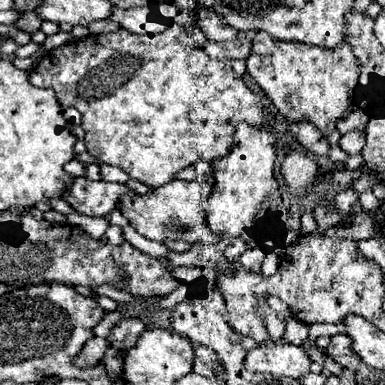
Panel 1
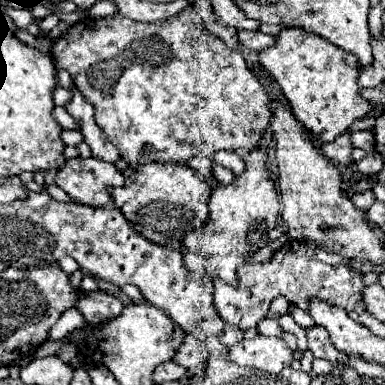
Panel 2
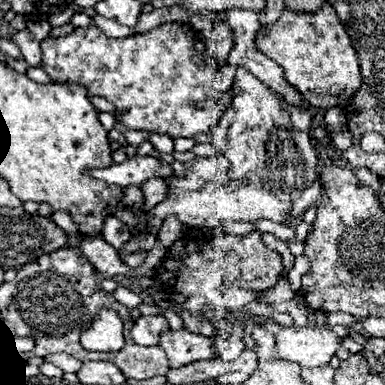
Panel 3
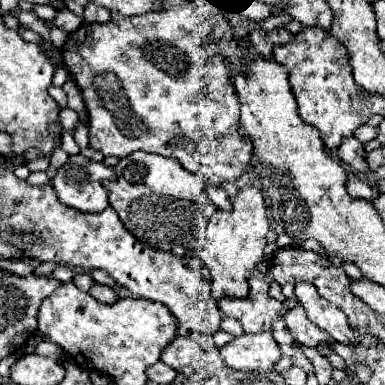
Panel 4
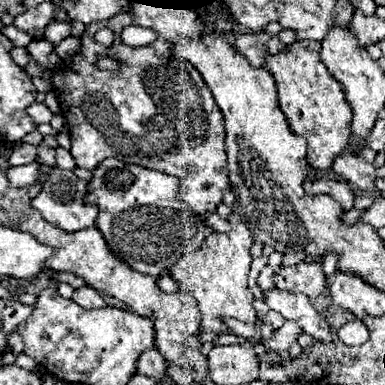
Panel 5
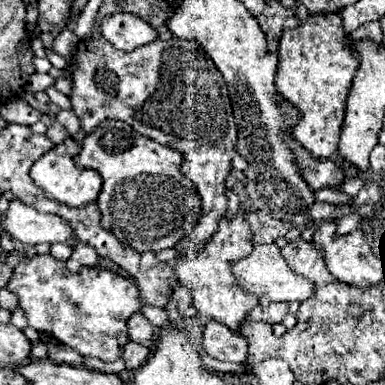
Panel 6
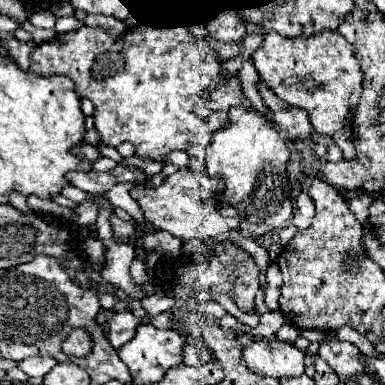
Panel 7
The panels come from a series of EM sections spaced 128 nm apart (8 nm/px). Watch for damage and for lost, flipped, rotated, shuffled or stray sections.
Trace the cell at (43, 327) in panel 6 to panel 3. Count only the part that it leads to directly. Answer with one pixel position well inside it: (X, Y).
(182, 348)

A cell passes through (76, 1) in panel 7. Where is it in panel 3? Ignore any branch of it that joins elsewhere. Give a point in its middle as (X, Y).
(124, 8)

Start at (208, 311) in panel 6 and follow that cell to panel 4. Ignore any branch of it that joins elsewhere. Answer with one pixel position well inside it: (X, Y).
(235, 241)

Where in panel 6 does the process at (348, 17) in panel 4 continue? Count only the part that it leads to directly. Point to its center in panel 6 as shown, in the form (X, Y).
(375, 80)

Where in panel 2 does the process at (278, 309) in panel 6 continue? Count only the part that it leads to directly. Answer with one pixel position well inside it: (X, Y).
(318, 337)

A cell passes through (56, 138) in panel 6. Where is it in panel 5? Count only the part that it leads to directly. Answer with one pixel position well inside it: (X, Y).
(46, 155)

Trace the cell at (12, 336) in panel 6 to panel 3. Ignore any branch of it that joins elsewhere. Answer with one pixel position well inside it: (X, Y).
(92, 374)

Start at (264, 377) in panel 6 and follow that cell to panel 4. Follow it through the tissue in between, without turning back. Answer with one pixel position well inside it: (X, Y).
(296, 376)

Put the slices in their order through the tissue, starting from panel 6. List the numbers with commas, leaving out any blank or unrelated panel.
6, 5, 4, 2, 1, 7, 3

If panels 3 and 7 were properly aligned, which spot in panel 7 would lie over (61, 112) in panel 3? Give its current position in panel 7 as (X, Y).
(48, 116)

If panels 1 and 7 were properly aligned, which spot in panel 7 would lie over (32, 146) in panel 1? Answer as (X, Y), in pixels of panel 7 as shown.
(35, 126)

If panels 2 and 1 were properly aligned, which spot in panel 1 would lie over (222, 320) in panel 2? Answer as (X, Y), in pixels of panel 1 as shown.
(231, 327)

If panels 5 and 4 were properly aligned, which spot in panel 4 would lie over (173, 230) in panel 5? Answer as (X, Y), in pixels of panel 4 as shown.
(186, 216)

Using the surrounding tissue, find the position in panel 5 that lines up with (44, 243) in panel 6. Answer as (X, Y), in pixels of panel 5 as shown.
(43, 275)

